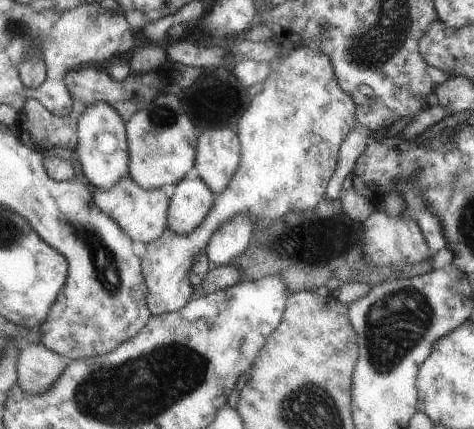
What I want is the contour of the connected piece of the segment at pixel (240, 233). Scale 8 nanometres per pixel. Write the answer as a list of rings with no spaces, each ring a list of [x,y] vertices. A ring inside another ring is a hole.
[[[236,215],[216,229],[212,239],[207,242],[204,254],[213,267],[224,266],[247,249],[253,232],[254,225],[250,217]]]

